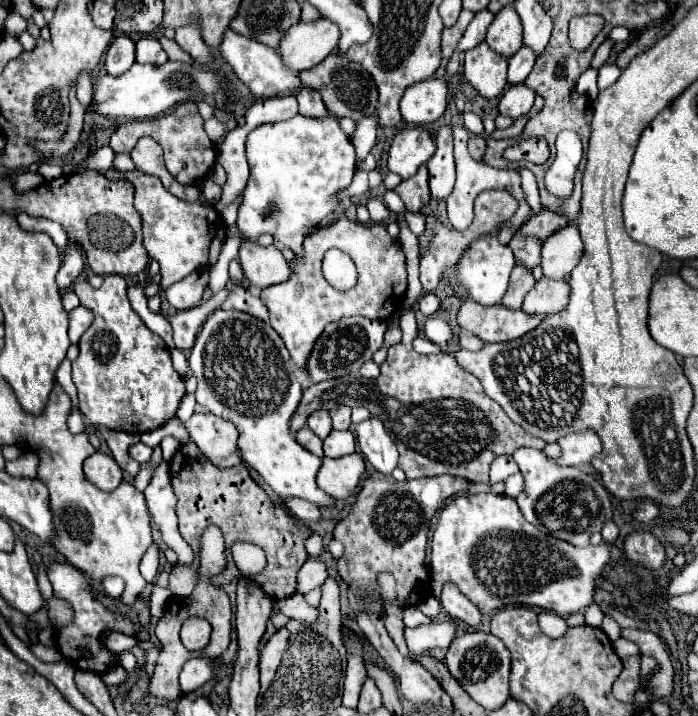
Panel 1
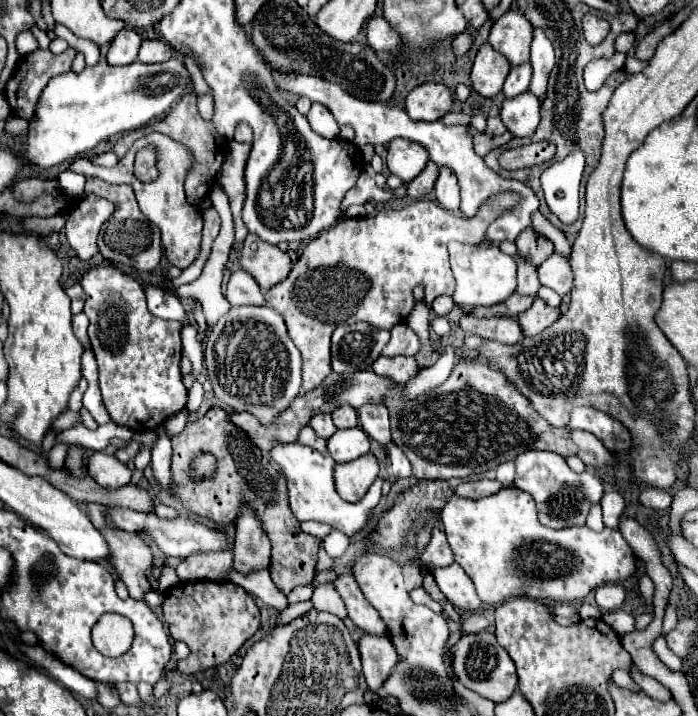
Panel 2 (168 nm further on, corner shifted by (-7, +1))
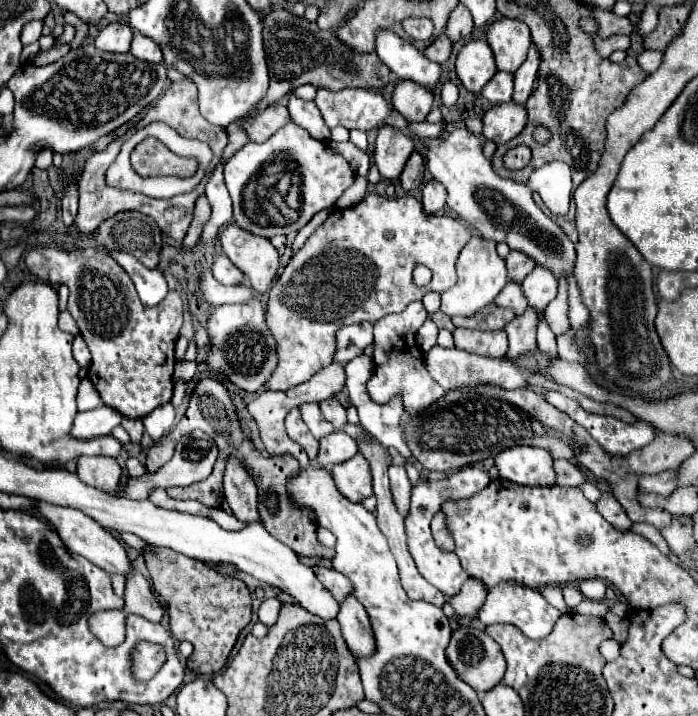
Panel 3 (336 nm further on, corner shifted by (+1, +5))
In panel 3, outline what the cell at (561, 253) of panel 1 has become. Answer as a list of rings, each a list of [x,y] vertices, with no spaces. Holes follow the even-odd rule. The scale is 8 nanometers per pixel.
[[[536,266],[522,282],[522,290],[528,298],[528,304],[534,306],[536,310],[542,310],[548,306],[550,300],[556,298],[558,292],[558,282],[554,278],[554,274],[544,268],[544,266]]]

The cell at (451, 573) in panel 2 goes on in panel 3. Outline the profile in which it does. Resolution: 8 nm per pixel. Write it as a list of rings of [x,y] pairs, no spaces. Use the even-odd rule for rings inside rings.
[[[406,464],[406,472],[410,482],[414,482],[414,490],[412,490],[412,498],[410,498],[410,512],[406,514],[404,526],[406,526],[406,536],[408,536],[408,550],[416,562],[418,572],[432,584],[436,586],[444,596],[454,596],[460,592],[462,584],[466,582],[466,572],[460,566],[460,560],[454,552],[442,552],[440,548],[436,548],[432,534],[430,534],[430,520],[432,516],[440,510],[440,504],[444,500],[460,500],[460,498],[470,498],[472,494],[480,492],[482,488],[488,486],[490,478],[484,470],[478,468],[462,468],[458,472],[454,472],[452,476],[444,478],[444,480],[436,480],[436,482],[422,482],[418,476],[418,470],[412,464]]]

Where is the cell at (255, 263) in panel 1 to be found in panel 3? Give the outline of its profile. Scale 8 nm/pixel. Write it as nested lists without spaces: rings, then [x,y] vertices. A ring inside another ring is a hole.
[[[230,224],[224,228],[220,242],[224,254],[234,262],[238,270],[246,274],[252,288],[262,294],[268,292],[280,268],[278,250],[270,244],[270,240]]]

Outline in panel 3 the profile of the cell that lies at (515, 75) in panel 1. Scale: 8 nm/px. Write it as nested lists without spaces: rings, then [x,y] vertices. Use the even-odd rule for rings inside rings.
[[[496,72],[494,78],[484,86],[482,96],[490,104],[500,104],[500,102],[510,102],[514,92],[514,74],[510,72]]]

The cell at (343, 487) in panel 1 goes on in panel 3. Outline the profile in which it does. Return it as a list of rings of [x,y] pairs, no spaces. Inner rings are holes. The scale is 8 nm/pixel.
[[[356,454],[350,460],[336,464],[332,468],[332,476],[334,476],[336,488],[350,502],[362,502],[364,498],[372,496],[370,466],[368,466],[368,460],[362,454]]]

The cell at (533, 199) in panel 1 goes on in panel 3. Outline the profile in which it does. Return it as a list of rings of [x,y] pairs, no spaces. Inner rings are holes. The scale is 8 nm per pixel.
[[[562,274],[558,278],[560,282],[560,290],[558,290],[558,296],[546,306],[546,320],[552,328],[552,332],[556,336],[564,334],[568,328],[570,328],[570,322],[568,322],[568,280],[566,280],[566,274]]]

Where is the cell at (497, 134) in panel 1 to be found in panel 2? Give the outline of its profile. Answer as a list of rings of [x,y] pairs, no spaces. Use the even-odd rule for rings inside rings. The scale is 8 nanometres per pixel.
[[[474,134],[474,148],[476,154],[486,156],[490,150],[504,146],[508,140],[512,140],[512,134],[502,134],[502,136],[488,136],[488,134]]]

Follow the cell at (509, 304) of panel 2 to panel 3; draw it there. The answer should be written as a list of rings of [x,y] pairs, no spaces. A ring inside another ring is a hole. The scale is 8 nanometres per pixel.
[[[494,302],[488,304],[486,308],[482,308],[478,314],[474,316],[454,316],[452,322],[454,326],[464,326],[464,328],[480,328],[480,330],[498,330],[498,328],[504,328],[504,324],[508,320],[512,320],[516,314],[510,310],[510,308],[502,308],[502,306],[496,306]]]

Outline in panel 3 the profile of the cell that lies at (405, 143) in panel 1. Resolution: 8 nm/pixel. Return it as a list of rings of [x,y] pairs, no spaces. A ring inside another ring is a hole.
[[[394,128],[378,130],[378,138],[374,146],[374,162],[384,178],[396,180],[402,174],[412,152],[414,152],[414,144],[410,144],[406,136],[402,136],[398,130]]]

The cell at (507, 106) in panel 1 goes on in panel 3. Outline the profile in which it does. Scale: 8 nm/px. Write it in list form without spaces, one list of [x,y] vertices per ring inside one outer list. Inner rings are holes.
[[[510,100],[492,106],[484,114],[482,122],[484,122],[484,132],[482,132],[484,138],[502,144],[512,140],[524,130],[524,124],[528,122],[528,112],[524,104],[516,104],[514,100]]]

